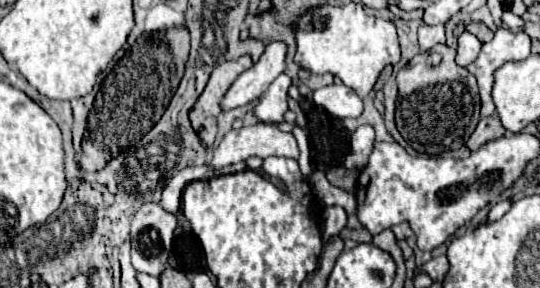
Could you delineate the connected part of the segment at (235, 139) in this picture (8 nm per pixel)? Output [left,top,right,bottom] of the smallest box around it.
[210,124,298,170]

